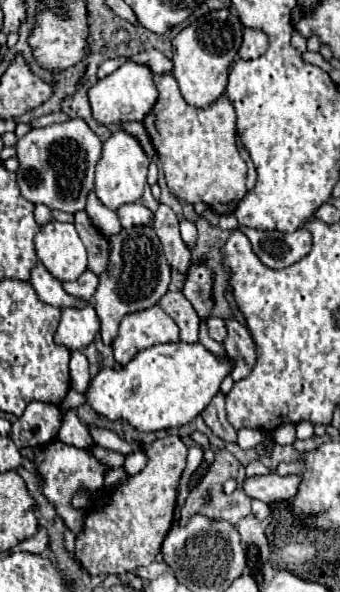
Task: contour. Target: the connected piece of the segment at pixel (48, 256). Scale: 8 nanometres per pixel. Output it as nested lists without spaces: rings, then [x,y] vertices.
[[[50,221],[34,237],[38,261],[58,279],[76,281],[86,271],[86,247],[72,223]]]

